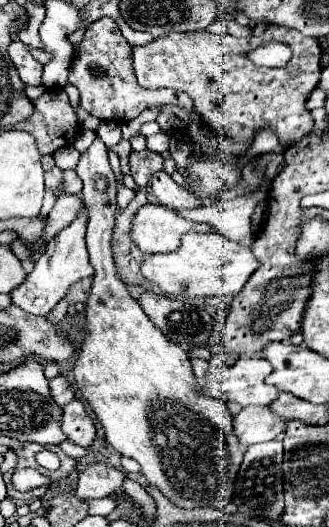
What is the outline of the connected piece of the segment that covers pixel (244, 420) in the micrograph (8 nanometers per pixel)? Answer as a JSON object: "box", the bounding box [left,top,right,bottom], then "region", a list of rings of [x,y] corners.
{"box":[235,406,287,448],"region":[[[247,406],[235,416],[235,434],[241,446],[247,448],[257,442],[267,442],[285,432],[287,422],[281,420],[269,406]]]}

